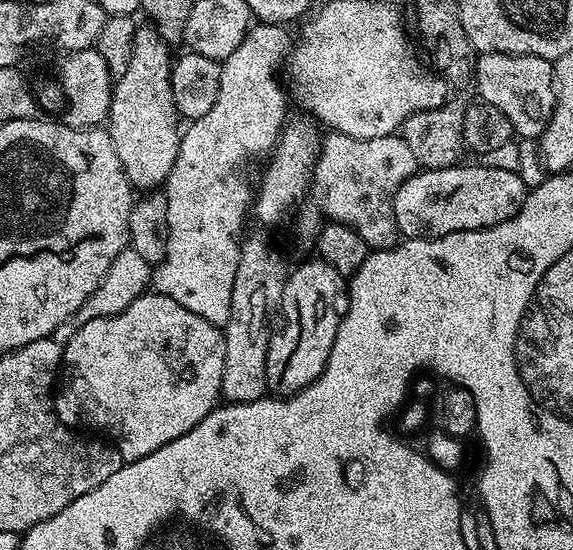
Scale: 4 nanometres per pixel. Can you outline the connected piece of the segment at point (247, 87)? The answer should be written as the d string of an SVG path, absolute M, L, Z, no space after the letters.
M251 23L250 28L246 32L246 37L240 42L240 46L236 46L236 50L232 50L232 54L228 54L228 58L221 61L220 94L216 94L216 103L212 105L212 110L208 110L208 114L204 114L204 118L196 118L185 125L184 131L182 132L182 141L178 147L178 153L176 154L176 162L172 162L172 170L168 174L164 185L164 191L168 198L168 250L164 254L164 258L153 269L153 291L164 294L176 302L180 302L180 306L184 306L184 310L192 310L192 314L200 314L200 318L204 318L208 322L219 326L225 326L230 317L232 282L236 282L238 249L240 247L240 237L243 235L243 233L241 234L242 222L246 218L246 212L248 216L252 208L252 190L250 194L250 184L246 181L245 174L242 173L242 166L245 164L246 160L252 159L253 156L260 155L261 152L269 153L274 145L277 144L278 137L282 135L282 129L288 120L288 115L286 116L288 92L284 87L283 81L280 79L280 61L292 44L292 36L290 40L290 36L286 31L288 31L288 28L287 25L284 24Z

